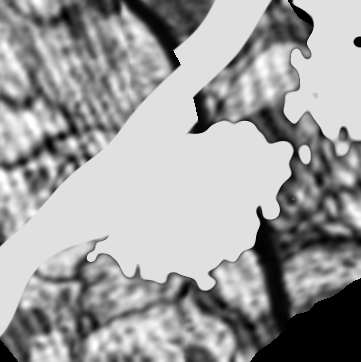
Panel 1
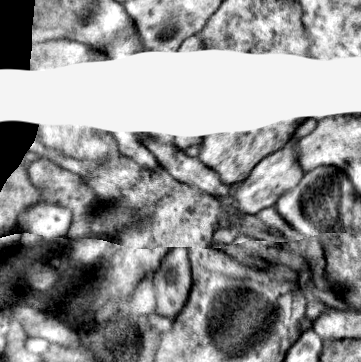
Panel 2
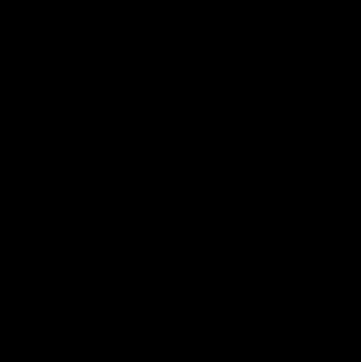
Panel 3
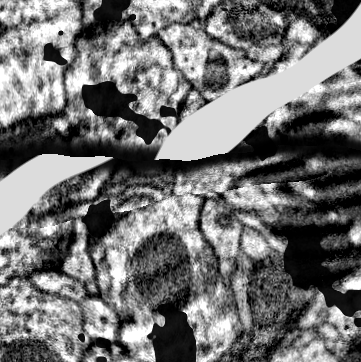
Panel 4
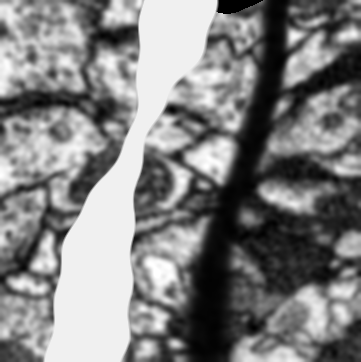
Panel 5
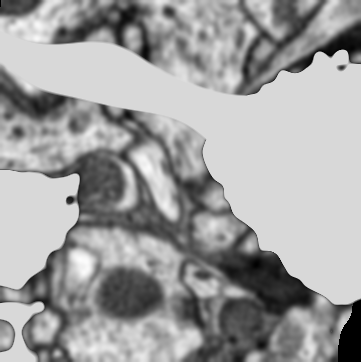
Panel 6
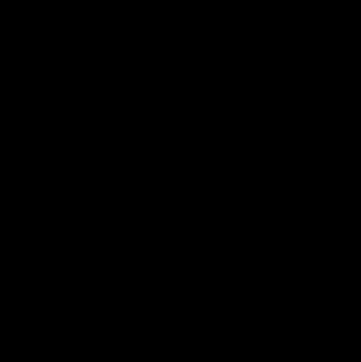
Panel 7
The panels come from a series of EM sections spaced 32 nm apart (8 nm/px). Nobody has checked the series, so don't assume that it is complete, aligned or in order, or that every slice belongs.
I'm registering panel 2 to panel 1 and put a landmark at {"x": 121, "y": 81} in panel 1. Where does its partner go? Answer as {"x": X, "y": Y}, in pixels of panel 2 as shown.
{"x": 166, "y": 219}

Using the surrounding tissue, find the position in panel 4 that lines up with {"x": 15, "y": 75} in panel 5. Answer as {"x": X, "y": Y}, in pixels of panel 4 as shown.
{"x": 8, "y": 90}

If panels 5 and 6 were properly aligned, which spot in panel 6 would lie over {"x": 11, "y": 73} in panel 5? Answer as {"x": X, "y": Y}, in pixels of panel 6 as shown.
{"x": 55, "y": 26}

